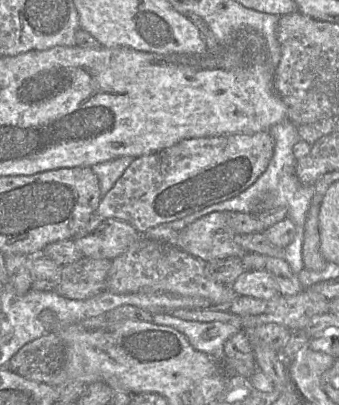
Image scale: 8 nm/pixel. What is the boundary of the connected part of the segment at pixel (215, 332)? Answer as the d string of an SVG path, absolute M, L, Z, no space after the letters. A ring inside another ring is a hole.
M164 312L155 313L152 317L153 323L170 326L183 333L195 350L221 360L225 342L241 330L231 324L185 320Z

